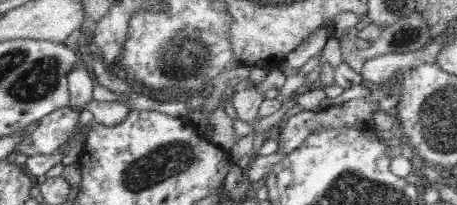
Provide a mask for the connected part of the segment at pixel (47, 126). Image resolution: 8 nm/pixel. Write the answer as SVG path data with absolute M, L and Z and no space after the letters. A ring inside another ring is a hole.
M67 105L59 107L41 119L36 129L22 141L18 152L31 157L56 151L66 139L70 139L78 121L80 113L76 113Z

